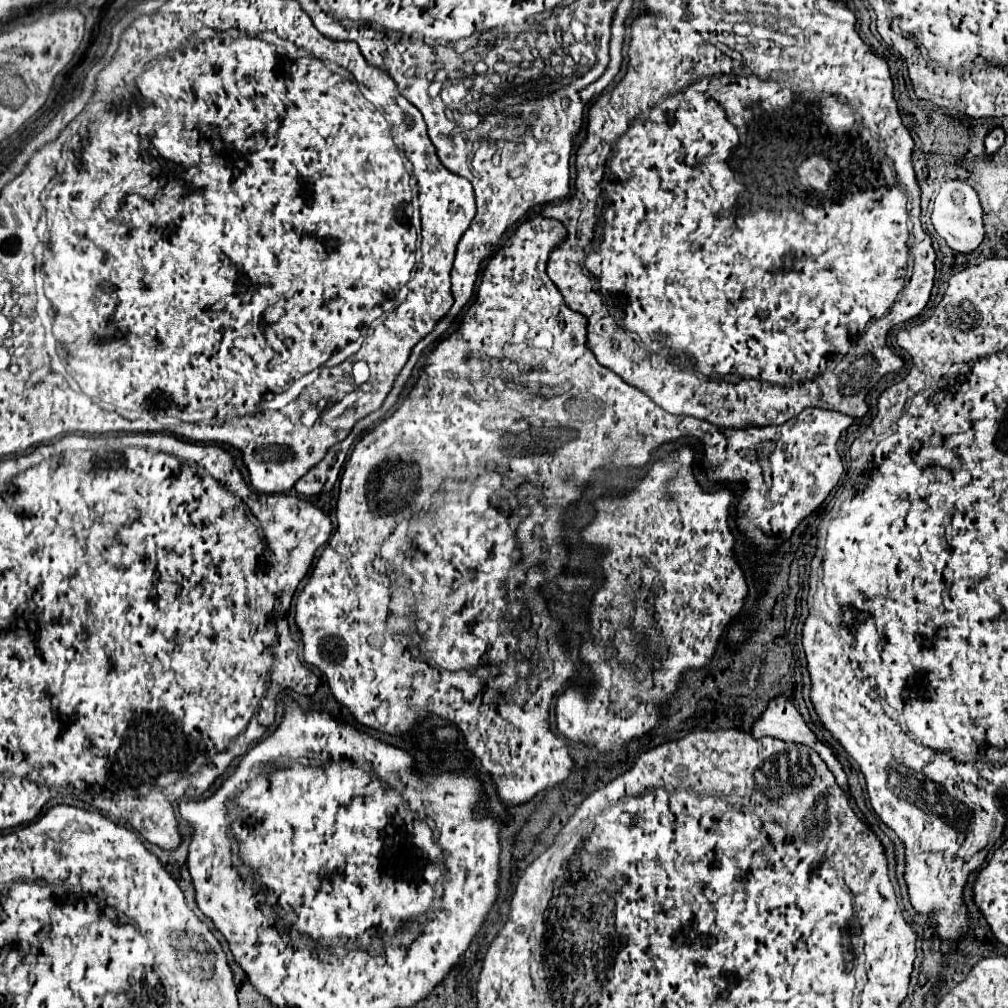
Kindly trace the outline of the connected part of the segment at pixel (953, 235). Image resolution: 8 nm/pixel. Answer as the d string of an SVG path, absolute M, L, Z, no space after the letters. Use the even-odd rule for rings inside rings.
M960 180L946 182L934 200L932 224L952 250L956 250L956 252L976 250L984 238L984 228L982 228L982 206L978 202L978 194L974 192L974 188Z

